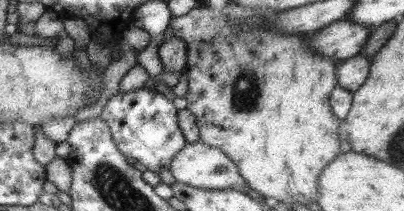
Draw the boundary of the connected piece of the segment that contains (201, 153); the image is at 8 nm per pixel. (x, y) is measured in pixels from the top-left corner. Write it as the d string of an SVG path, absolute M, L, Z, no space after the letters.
M200 141L188 143L179 151L170 170L177 182L201 189L234 189L247 193L250 188L228 155Z

